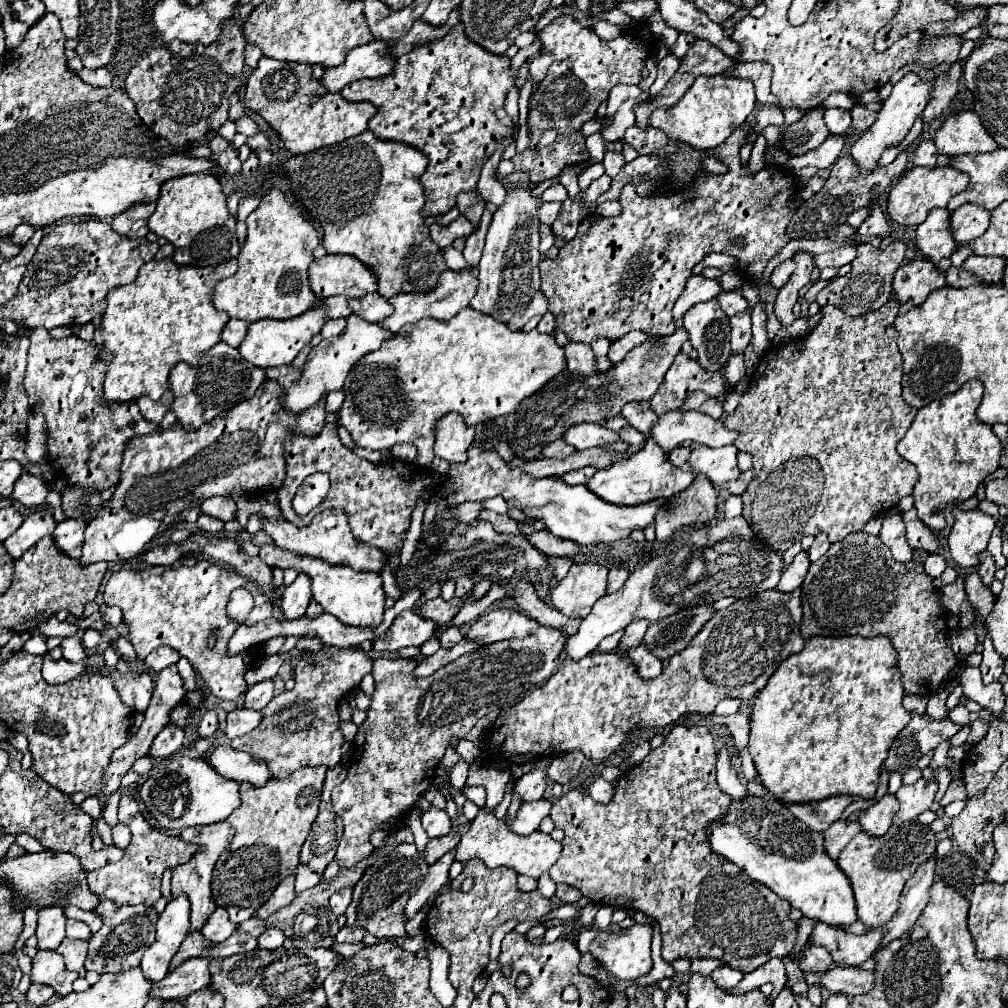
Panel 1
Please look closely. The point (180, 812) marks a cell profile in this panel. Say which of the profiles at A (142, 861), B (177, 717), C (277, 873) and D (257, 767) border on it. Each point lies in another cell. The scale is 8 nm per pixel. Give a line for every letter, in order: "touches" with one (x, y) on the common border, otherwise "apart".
A: touches (166, 831)
B: apart
C: touches (240, 801)
D: touches (219, 773)

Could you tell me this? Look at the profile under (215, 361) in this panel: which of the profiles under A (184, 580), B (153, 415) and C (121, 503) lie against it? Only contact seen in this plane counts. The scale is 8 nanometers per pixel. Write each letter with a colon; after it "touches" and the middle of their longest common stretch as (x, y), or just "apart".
A: apart
B: touches (173, 398)
C: touches (221, 412)

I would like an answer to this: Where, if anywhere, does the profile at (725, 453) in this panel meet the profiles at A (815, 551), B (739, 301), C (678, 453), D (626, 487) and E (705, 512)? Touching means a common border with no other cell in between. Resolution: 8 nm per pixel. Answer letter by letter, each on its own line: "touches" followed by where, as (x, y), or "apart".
A: apart
B: apart
C: touches (689, 456)
D: touches (692, 471)
E: touches (707, 479)

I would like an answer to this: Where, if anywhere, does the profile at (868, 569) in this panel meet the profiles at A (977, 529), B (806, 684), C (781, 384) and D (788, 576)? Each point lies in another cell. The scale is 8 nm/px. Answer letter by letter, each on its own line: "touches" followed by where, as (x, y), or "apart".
A: apart
B: touches (870, 636)
C: touches (845, 536)
D: touches (805, 575)

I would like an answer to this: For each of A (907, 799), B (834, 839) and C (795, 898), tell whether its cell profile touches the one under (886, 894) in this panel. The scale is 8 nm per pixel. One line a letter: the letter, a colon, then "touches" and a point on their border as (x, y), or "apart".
A: touches (904, 821)
B: touches (847, 844)
C: touches (850, 886)

